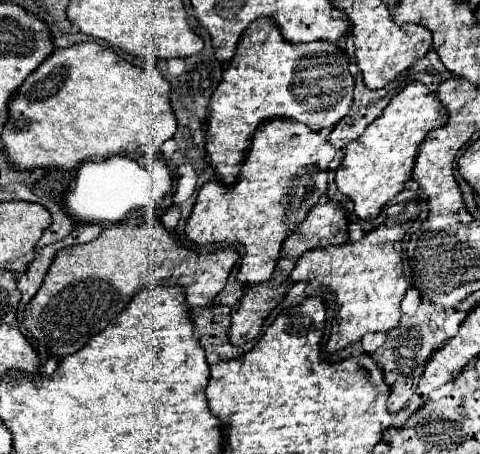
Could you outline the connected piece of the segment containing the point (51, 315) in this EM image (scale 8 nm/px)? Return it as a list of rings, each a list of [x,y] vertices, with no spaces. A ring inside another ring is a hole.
[[[111,225],[91,243],[73,245],[55,255],[41,289],[27,303],[25,327],[51,355],[65,357],[101,333],[127,307],[133,295],[149,285],[177,283],[185,289],[191,309],[207,305],[225,287],[237,259],[239,253],[235,249],[189,249],[163,225]]]

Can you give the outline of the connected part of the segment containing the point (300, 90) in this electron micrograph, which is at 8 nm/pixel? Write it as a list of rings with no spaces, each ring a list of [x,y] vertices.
[[[269,17],[255,19],[239,39],[235,57],[217,85],[207,119],[207,155],[217,177],[231,185],[257,127],[269,119],[295,119],[319,131],[341,121],[353,103],[349,57],[339,43],[289,43]]]

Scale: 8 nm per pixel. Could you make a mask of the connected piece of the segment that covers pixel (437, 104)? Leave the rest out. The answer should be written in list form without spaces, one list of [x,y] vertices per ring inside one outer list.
[[[415,81],[391,99],[381,117],[373,121],[359,139],[345,147],[345,157],[337,169],[335,183],[337,189],[355,203],[359,219],[375,221],[379,217],[381,207],[389,203],[411,179],[417,149],[425,135],[439,129],[443,123],[447,123],[447,109],[435,93],[427,91],[421,81]]]

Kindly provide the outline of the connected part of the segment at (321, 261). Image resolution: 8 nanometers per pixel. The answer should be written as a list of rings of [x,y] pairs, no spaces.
[[[397,225],[381,227],[379,231],[375,229],[367,233],[361,241],[311,249],[299,257],[291,279],[325,285],[333,291],[337,301],[337,319],[331,329],[327,351],[339,351],[349,343],[359,341],[365,333],[387,333],[399,323],[399,305],[405,291],[409,289],[409,283],[405,281],[403,273],[403,235],[395,235],[395,227]]]

